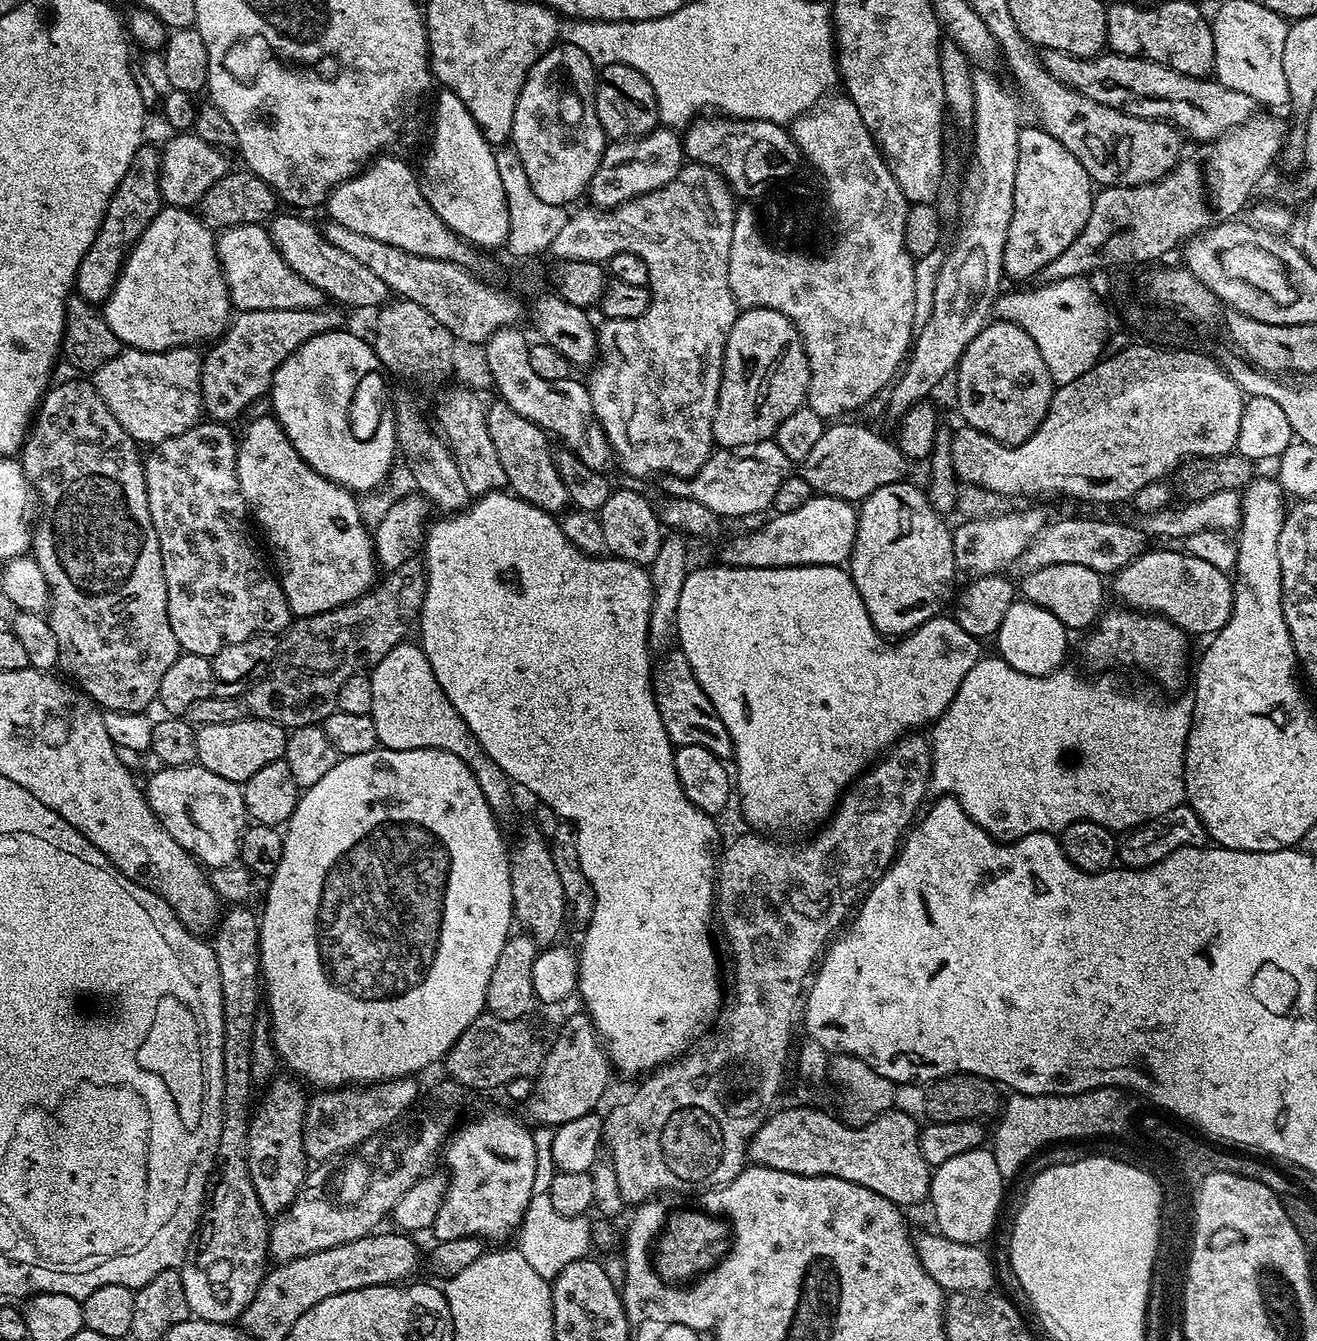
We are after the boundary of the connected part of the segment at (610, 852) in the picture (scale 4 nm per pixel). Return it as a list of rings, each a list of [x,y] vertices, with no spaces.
[[[508,490],[488,492],[485,496],[473,499],[463,511],[440,519],[444,520],[427,529],[422,545],[428,581],[424,607],[418,617],[420,649],[426,654],[438,678],[438,686],[442,686],[454,710],[458,710],[474,738],[478,738],[482,750],[486,750],[486,754],[490,754],[490,758],[502,766],[513,785],[520,787],[521,784],[526,791],[537,796],[535,799],[539,803],[551,806],[560,815],[561,821],[574,825],[578,862],[582,862],[582,874],[586,874],[596,899],[592,916],[586,921],[585,928],[588,929],[584,932],[584,941],[578,947],[578,996],[584,999],[583,1011],[591,1016],[615,1071],[617,1068],[628,1076],[636,1076],[639,1072],[651,1073],[677,1056],[684,1055],[693,1041],[703,1037],[713,1027],[722,1012],[722,992],[720,996],[720,960],[716,957],[716,944],[712,941],[718,867],[717,821],[698,810],[698,806],[686,798],[678,782],[674,745],[666,734],[666,726],[662,726],[656,696],[652,693],[654,660],[651,660],[653,657],[648,647],[652,602],[649,569],[628,560],[604,560],[603,555],[583,553],[572,544],[570,538],[566,538],[561,521],[553,513],[512,495]]]

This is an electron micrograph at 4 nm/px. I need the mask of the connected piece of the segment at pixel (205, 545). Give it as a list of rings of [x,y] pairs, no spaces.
[[[201,422],[195,424],[186,434],[174,434],[174,438],[166,438],[166,442],[151,445],[149,454],[144,460],[144,477],[146,478],[146,494],[148,495],[148,509],[150,518],[154,522],[154,530],[158,534],[158,546],[162,550],[162,566],[166,574],[166,598],[168,599],[168,613],[170,614],[170,630],[174,630],[174,638],[178,638],[181,649],[190,654],[211,657],[222,650],[222,646],[234,646],[234,642],[246,642],[251,636],[265,634],[280,634],[293,623],[294,617],[290,606],[286,602],[286,594],[282,590],[279,579],[268,569],[252,532],[248,529],[250,513],[248,503],[244,501],[242,490],[238,486],[238,470],[236,469],[236,450],[238,447],[237,433],[232,433],[227,423]]]

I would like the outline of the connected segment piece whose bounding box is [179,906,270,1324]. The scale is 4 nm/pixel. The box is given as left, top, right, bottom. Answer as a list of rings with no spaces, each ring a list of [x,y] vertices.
[[[251,907],[228,909],[221,915],[210,940],[218,962],[218,978],[222,978],[222,1102],[214,1183],[198,1221],[194,1243],[179,1269],[189,1313],[197,1320],[219,1324],[232,1324],[243,1317],[270,1264],[270,1217],[262,1210],[262,1202],[258,1202],[258,1190],[254,1190],[248,1165],[248,1126],[254,1111],[250,1050],[254,1022],[262,1011],[260,922]]]

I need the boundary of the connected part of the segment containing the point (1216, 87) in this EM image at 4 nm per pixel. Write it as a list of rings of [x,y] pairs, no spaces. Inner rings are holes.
[[[1043,49],[1039,53],[1041,63],[1062,86],[1070,86],[1070,90],[1078,90],[1086,98],[1094,98],[1094,102],[1102,102],[1102,106],[1110,106],[1119,112],[1125,112],[1147,120],[1167,120],[1175,124],[1185,137],[1193,136],[1196,142],[1207,142],[1225,136],[1231,128],[1245,124],[1257,115],[1258,105],[1250,94],[1238,94],[1238,90],[1230,90],[1222,86],[1215,78],[1187,76],[1165,64],[1147,60],[1145,56],[1120,56],[1114,51],[1099,56],[1071,56],[1066,50]]]

